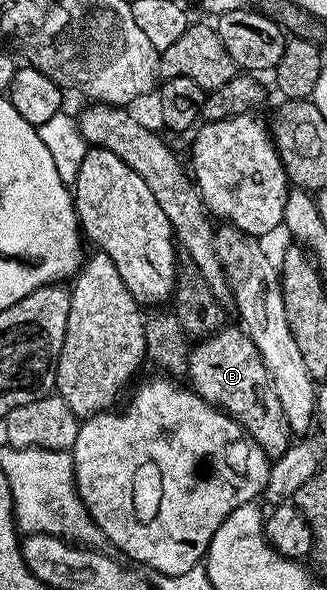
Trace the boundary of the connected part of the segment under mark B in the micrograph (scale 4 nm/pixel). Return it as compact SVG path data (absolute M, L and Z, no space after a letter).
M236 324L225 325L217 334L197 341L188 351L187 381L198 397L229 414L264 450L269 459L281 458L294 441L294 432L282 412L282 403L262 364L254 340Z

